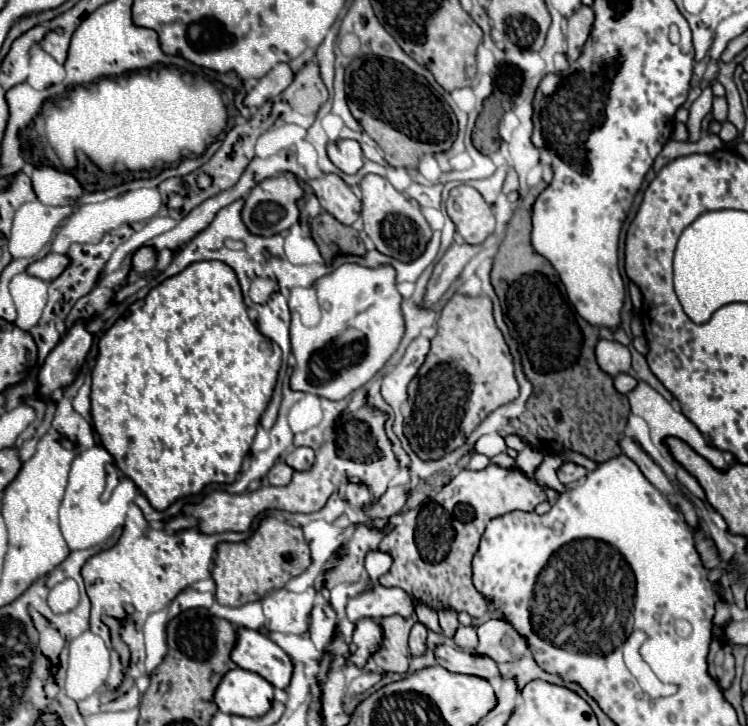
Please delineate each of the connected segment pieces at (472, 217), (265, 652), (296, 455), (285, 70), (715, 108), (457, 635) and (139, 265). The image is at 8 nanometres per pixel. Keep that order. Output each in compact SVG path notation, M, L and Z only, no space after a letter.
M456 186L446 200L448 216L468 244L482 244L496 228L492 208L472 186Z
M238 628L238 642L232 650L232 660L244 670L260 674L280 690L288 688L294 670L290 656L278 644L256 630L244 628Z
M296 448L292 454L286 456L286 462L294 470L310 470L314 464L314 450L312 448Z
M280 62L276 64L264 78L260 78L260 82L248 92L244 104L246 106L262 106L264 102L270 100L270 96L278 96L280 92L284 92L294 80L294 72L290 68L290 64Z
M714 98L714 104L712 104L712 116L716 122L724 122L726 120L726 114L728 112L728 102L724 98Z
M458 626L458 630L452 636L452 642L462 650L474 650L478 644L478 636L474 626Z
M148 246L140 248L140 250L134 254L134 258L132 258L132 272L130 272L128 280L134 282L134 280L138 280L140 276L152 272L152 270L154 270L154 264L156 264L156 252L154 252L152 248L148 248Z

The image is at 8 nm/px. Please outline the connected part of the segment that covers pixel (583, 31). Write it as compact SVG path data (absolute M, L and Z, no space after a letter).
M582 6L580 10L574 12L574 16L568 18L568 58L578 60L580 50L586 44L590 32L592 32L592 22L594 22L594 12L588 6Z

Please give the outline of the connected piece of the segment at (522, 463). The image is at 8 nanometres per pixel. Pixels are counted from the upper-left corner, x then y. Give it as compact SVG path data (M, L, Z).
M526 446L526 448L518 454L518 458L516 458L516 466L518 466L524 474L532 476L532 474L538 470L538 466L542 464L542 458L544 458L544 454L540 454L540 450L536 450L536 448L532 448L532 446Z

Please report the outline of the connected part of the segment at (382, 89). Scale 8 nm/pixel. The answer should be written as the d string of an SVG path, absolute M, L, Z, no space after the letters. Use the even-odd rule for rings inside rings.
M376 56L352 60L352 64L346 68L346 96L348 96L348 106L352 116L360 122L364 132L372 140L376 140L376 144L386 154L384 160L392 166L418 168L418 160L422 156L446 152L458 136L456 116L448 106L448 102L442 98L442 94L438 94L424 76L414 74L404 64L398 64L394 60L376 58Z

